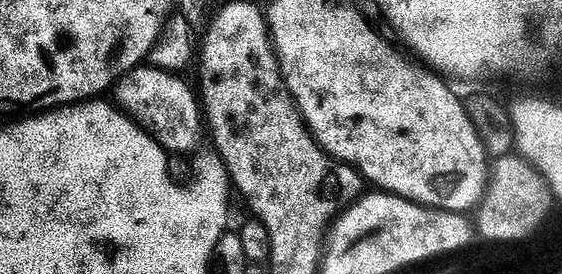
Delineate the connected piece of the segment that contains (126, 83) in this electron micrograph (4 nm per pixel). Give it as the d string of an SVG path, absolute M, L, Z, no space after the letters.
M149 64L128 72L116 87L117 105L142 129L148 131L169 154L193 156L204 138L204 110L199 95L177 73L160 70Z

